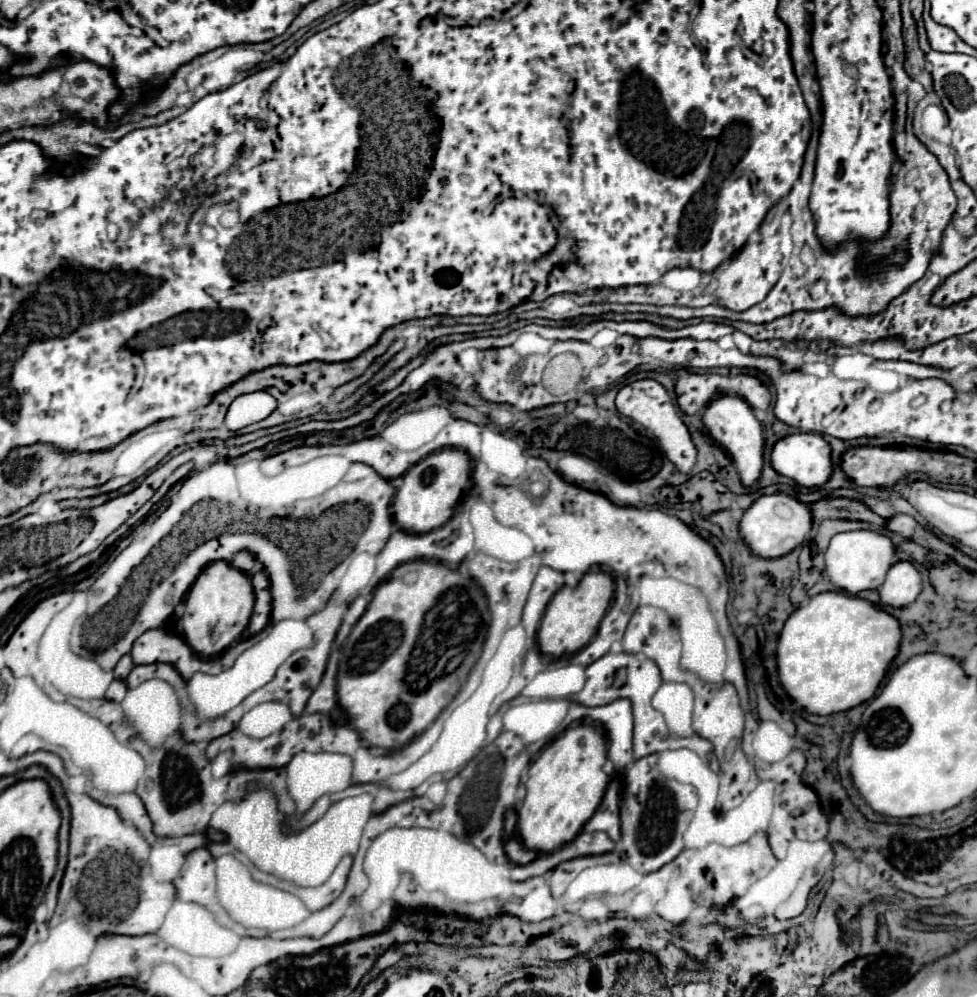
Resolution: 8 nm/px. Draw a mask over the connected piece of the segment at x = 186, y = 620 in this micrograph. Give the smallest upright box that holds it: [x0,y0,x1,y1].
[180,561,254,659]

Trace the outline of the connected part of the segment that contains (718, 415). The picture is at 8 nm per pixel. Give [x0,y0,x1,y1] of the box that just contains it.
[702,395,766,487]

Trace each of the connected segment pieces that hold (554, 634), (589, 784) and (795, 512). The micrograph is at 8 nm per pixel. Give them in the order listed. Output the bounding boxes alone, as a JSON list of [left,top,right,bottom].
[[538,573,614,659],[518,725,608,853],[740,493,812,559]]

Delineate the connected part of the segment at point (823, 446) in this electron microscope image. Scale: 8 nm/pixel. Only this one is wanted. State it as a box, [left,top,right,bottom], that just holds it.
[772,433,832,489]

